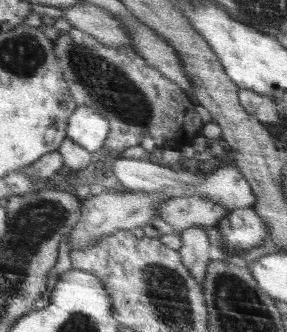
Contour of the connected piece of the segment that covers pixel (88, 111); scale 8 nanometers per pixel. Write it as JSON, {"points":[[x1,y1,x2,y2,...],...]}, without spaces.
{"points":[[80,106,70,119,69,139,90,152,100,151,109,141,112,127,104,114,89,106]]}

